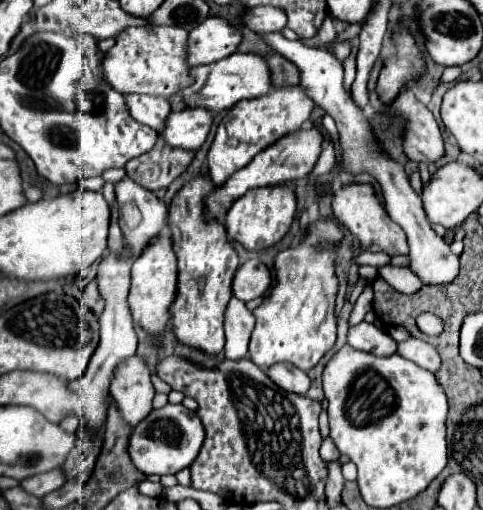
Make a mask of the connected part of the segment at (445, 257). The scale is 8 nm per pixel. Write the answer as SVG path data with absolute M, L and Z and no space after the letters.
M271 32L263 36L265 44L271 46L271 50L279 50L279 54L283 54L283 58L287 58L289 62L293 62L299 68L301 74L301 90L319 106L323 108L335 122L337 122L337 130L339 130L339 142L341 142L341 150L343 150L343 168L347 168L351 174L361 174L361 172L369 172L383 188L385 194L385 208L387 214L405 230L407 240L409 240L409 268L413 274L419 276L419 280L423 284L449 284L453 278L457 278L459 274L459 256L451 252L451 248L443 242L441 236L437 236L425 216L421 198L415 194L415 190L409 184L409 178L403 170L401 164L397 164L395 160L391 160L389 156L385 156L379 148L377 148L377 140L371 134L369 122L363 116L361 108L353 102L351 90L345 88L343 84L343 64L327 50L323 48L311 48L305 46L303 42L291 42L287 40L281 32Z

